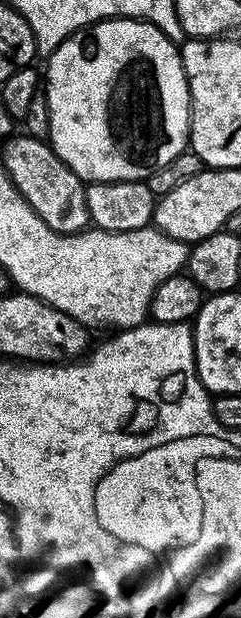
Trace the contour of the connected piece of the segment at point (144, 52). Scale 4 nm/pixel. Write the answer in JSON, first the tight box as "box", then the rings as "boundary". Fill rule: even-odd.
{"box":[44,19,190,183],"boundary":[[[103,19],[101,23],[94,23],[90,27],[83,27],[74,35],[69,35],[64,42],[49,52],[50,60],[44,71],[44,94],[48,101],[48,117],[50,118],[50,134],[48,142],[54,152],[60,156],[76,174],[84,181],[92,183],[115,183],[116,181],[149,180],[150,174],[159,171],[172,157],[187,150],[190,138],[190,90],[184,73],[182,56],[179,48],[160,28],[152,26],[140,19]]]}

